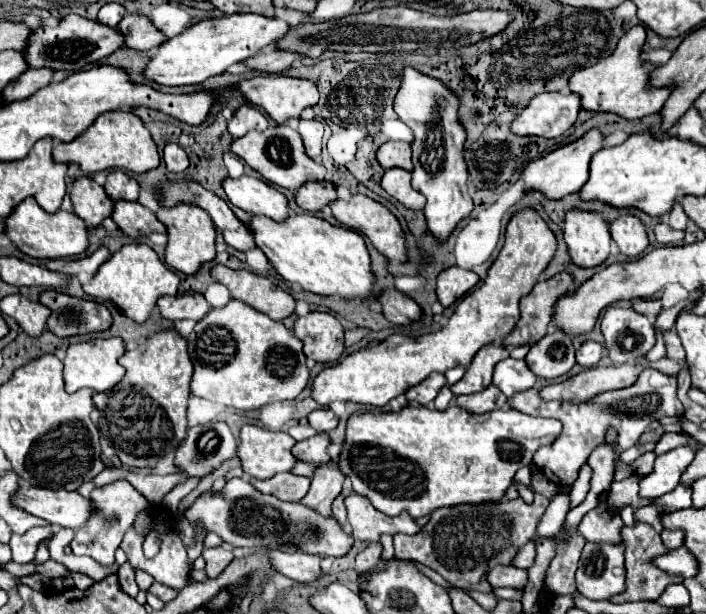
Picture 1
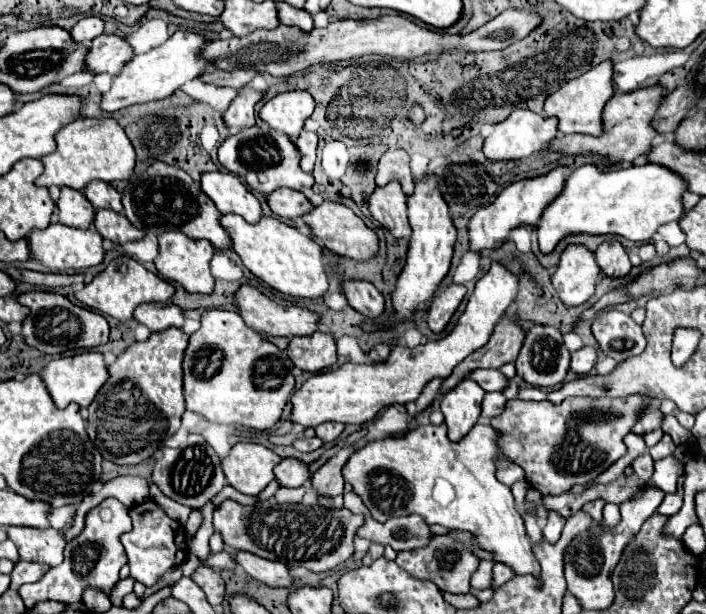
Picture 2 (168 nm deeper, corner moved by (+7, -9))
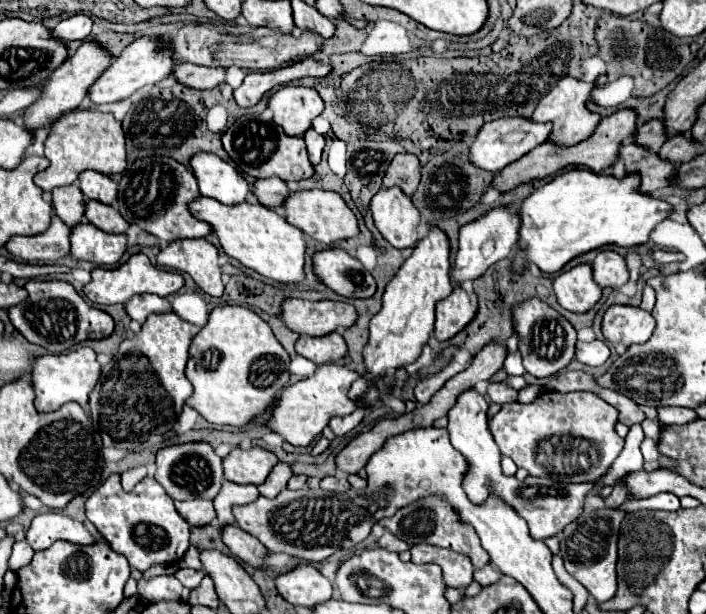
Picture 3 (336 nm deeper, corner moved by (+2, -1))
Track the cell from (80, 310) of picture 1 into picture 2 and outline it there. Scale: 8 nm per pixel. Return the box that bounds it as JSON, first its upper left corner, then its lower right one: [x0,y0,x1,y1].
[17,292,109,354]

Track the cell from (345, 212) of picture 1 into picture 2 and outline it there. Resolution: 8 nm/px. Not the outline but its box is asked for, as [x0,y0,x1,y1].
[301,200,377,260]

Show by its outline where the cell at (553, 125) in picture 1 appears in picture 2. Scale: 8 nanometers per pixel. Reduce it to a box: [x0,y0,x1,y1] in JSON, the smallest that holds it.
[483,110,557,162]

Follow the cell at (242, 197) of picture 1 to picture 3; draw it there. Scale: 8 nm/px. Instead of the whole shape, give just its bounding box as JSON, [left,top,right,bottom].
[190,154,252,204]

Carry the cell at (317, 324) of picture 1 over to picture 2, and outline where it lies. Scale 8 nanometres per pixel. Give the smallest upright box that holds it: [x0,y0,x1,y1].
[287,332,337,372]

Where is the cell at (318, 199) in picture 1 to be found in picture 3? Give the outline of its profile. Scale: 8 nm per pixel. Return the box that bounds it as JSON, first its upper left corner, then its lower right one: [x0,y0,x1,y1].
[252,178,290,206]

